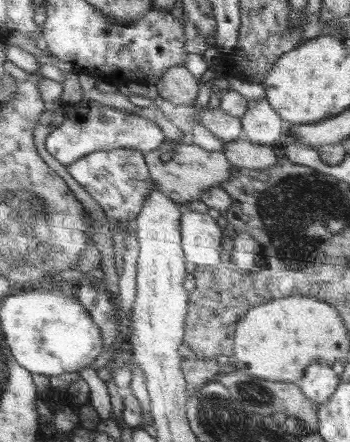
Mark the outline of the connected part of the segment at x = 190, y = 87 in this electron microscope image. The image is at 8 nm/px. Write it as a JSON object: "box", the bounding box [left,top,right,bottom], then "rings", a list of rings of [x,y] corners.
{"box":[156,65,200,105],"rings":[[[185,65],[168,68],[156,82],[158,95],[173,105],[195,105],[200,81]]]}

